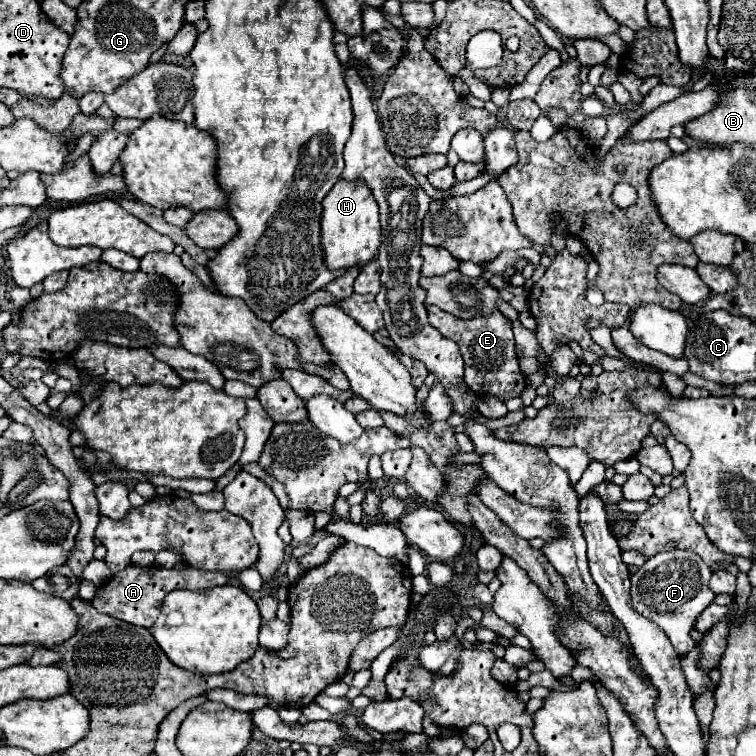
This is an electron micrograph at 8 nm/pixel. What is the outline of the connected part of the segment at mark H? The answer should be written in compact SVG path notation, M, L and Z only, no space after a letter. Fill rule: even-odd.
M339 182L323 198L321 214L321 246L323 260L331 272L339 272L349 266L363 266L375 258L381 244L381 226L379 226L379 206L363 182Z

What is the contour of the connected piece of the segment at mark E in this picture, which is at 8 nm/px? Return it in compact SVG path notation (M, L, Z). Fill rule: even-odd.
M429 306L429 322L435 326L445 338L453 340L461 348L461 356L465 360L465 384L475 394L493 394L499 396L503 402L509 398L521 396L525 388L525 376L519 370L517 354L515 354L515 340L511 322L497 310L491 316L481 316L475 320L461 320L437 306Z

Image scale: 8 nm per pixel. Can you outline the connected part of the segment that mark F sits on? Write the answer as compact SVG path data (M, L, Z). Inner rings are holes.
M673 550L661 552L655 558L649 558L633 576L631 576L631 596L633 608L655 622L671 640L675 652L687 654L697 646L691 638L691 630L695 628L701 612L715 600L715 594L709 588L711 568L691 550Z

